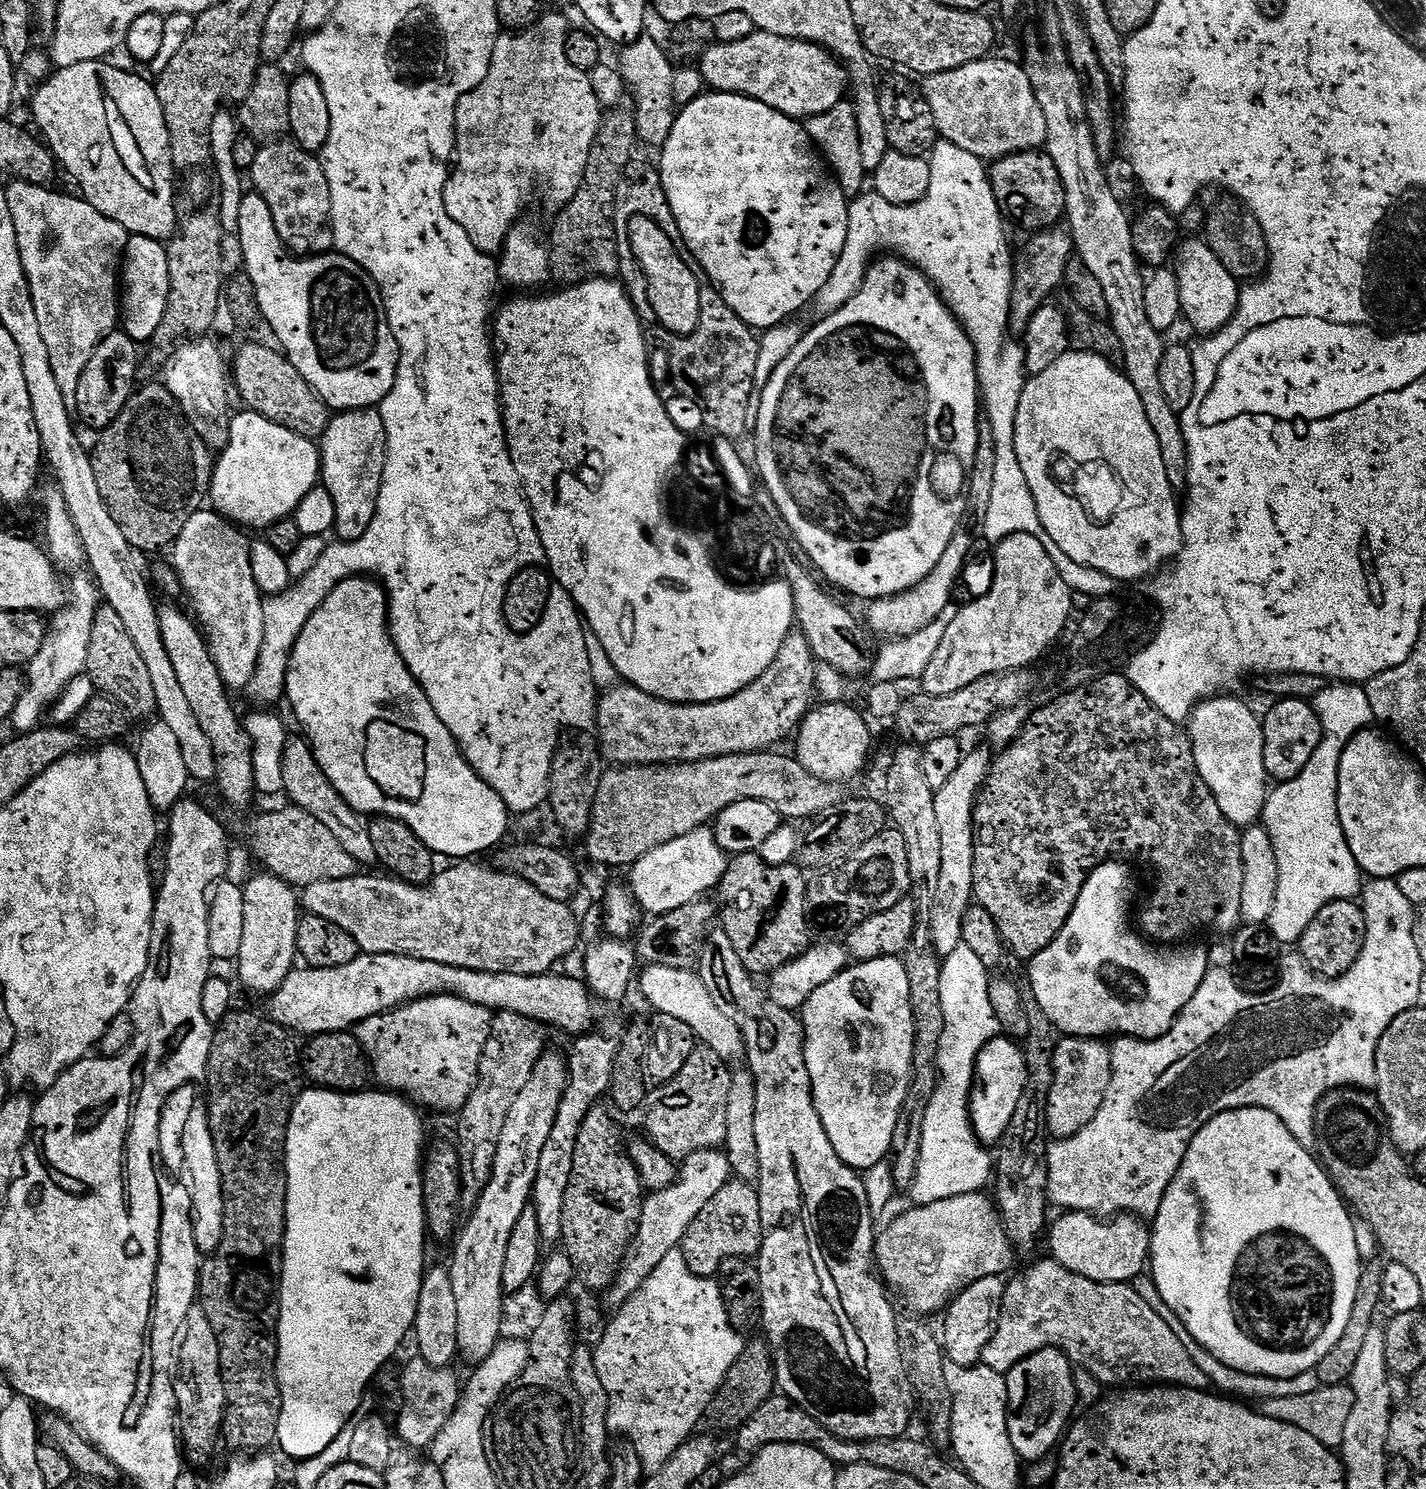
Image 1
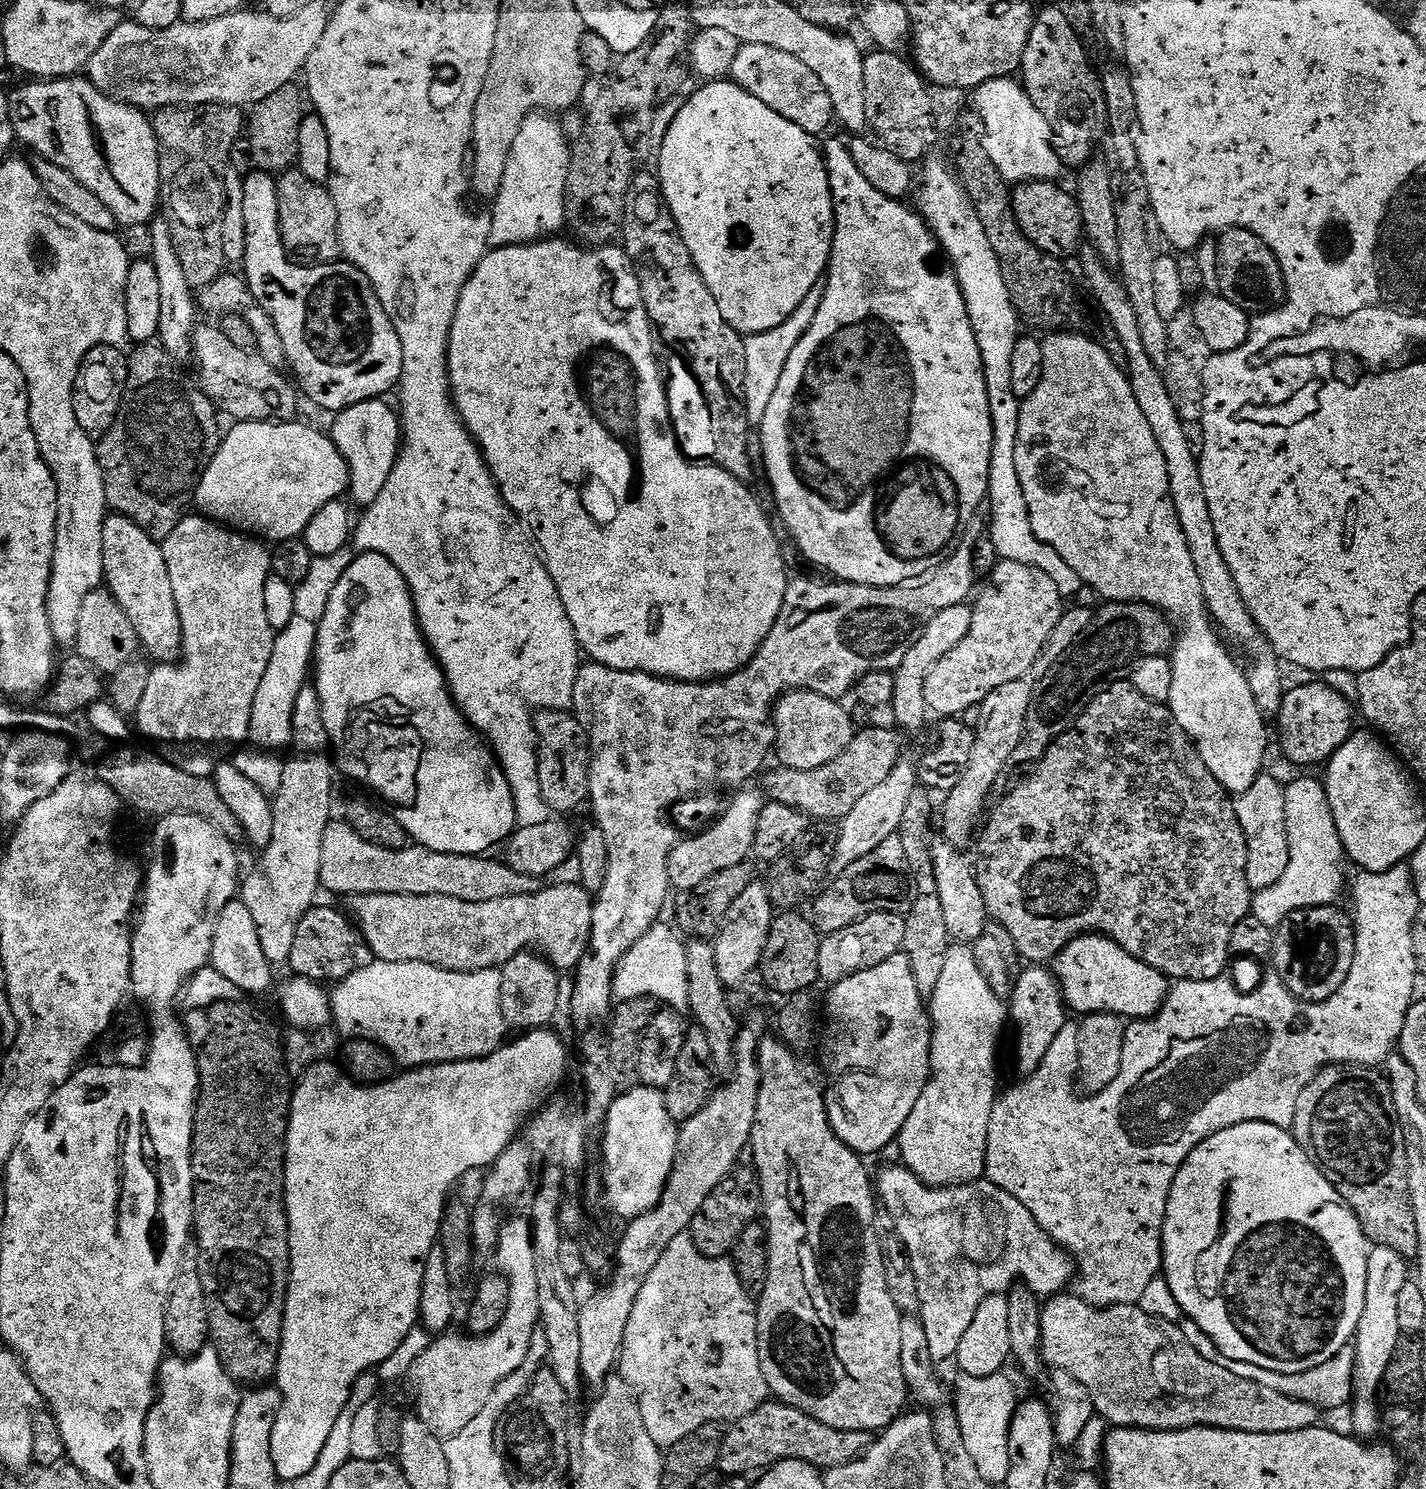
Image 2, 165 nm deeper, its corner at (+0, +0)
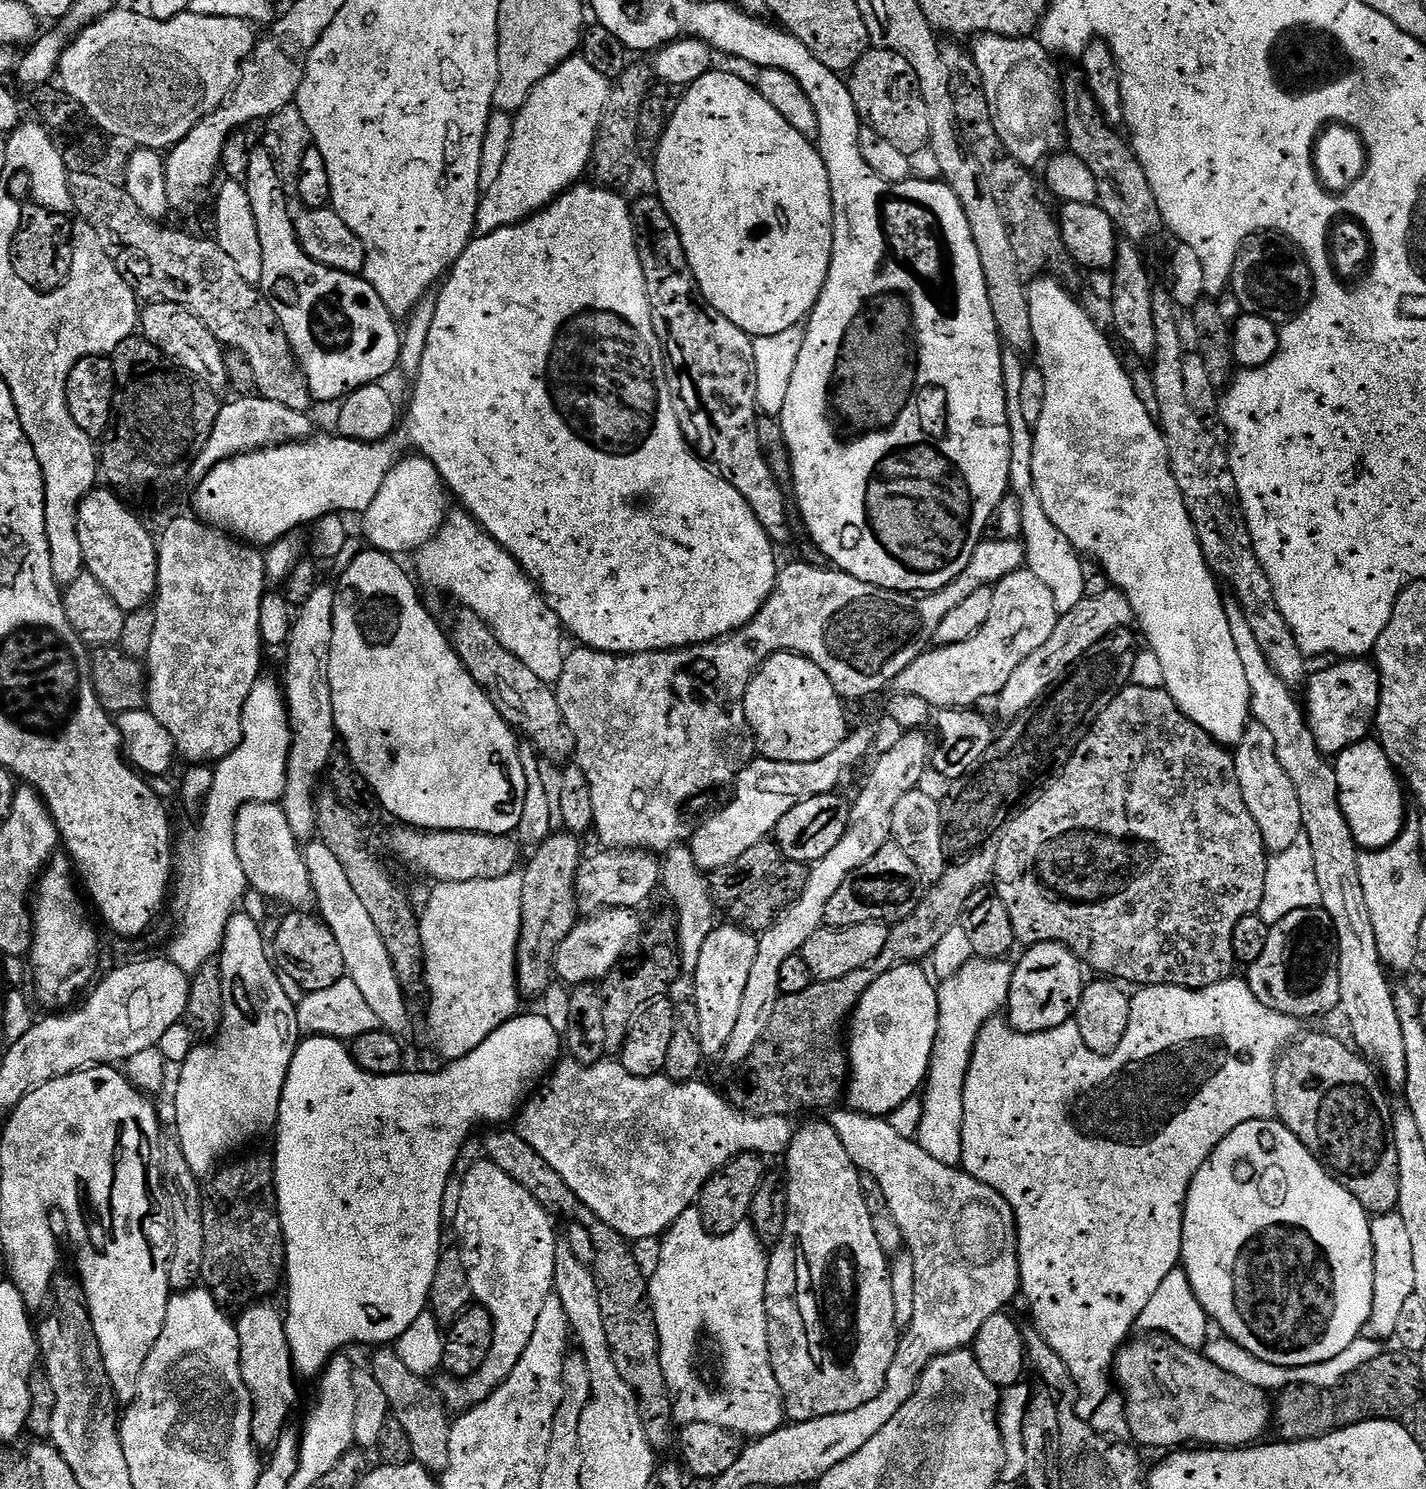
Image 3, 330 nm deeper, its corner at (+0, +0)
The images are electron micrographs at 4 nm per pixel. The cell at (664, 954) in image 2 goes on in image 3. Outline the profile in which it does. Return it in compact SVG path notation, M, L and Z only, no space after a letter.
M606 908L595 916L581 919L556 947L556 974L565 985L575 986L603 981L621 963L632 943L642 936L642 920L631 908Z

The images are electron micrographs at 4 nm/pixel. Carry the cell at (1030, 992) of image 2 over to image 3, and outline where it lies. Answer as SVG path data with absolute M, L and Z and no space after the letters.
M1034 944L1019 961L1015 961L1010 982L1010 994L1006 1005L1006 1019L1015 1032L1024 1032L1029 1036L1035 1032L1054 1030L1069 1023L1076 1015L1076 1007L1084 993L1086 977L1080 959L1065 944Z

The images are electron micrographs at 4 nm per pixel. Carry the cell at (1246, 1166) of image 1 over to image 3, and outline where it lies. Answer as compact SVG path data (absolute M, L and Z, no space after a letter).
M1273 1118L1271 1120L1251 1120L1242 1126L1238 1126L1234 1130L1230 1130L1230 1134L1226 1134L1226 1138L1222 1138L1222 1142L1210 1154L1210 1158L1202 1166L1202 1170L1198 1170L1198 1174L1194 1174L1194 1178L1190 1182L1190 1190L1186 1194L1186 1202L1184 1203L1184 1221L1182 1222L1182 1250L1180 1251L1180 1259L1182 1266L1186 1270L1186 1274L1190 1278L1190 1286L1194 1286L1194 1294L1197 1295L1198 1302L1203 1306L1209 1321L1213 1325L1216 1324L1223 1335L1230 1337L1234 1342L1238 1342L1238 1346L1242 1346L1246 1350L1250 1350L1250 1354L1254 1354L1254 1358L1262 1358L1262 1362L1274 1362L1274 1366L1314 1366L1318 1362L1326 1362L1336 1355L1342 1354L1342 1350L1346 1350L1346 1346L1350 1346L1350 1342L1361 1339L1360 1332L1369 1327L1368 1319L1372 1313L1374 1306L1374 1246L1372 1245L1372 1221L1369 1213L1364 1211L1364 1207L1358 1202L1358 1198L1354 1198L1354 1194L1350 1194L1350 1190L1346 1190L1336 1181L1336 1177L1317 1160L1315 1154L1310 1150L1306 1150L1306 1146L1302 1146L1302 1142L1286 1125L1280 1123L1279 1120Z

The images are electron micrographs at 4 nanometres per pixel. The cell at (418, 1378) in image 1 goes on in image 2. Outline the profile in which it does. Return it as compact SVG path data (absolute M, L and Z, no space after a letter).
M516 1216L513 1220L505 1219L500 1225L500 1240L496 1244L494 1261L501 1273L508 1277L510 1284L510 1310L506 1310L506 1318L502 1318L502 1326L498 1326L488 1336L450 1336L433 1339L431 1346L414 1362L410 1373L412 1380L412 1392L416 1395L415 1415L420 1417L434 1434L441 1438L447 1438L466 1430L478 1414L482 1414L482 1406L490 1402L494 1390L514 1370L526 1362L530 1354L530 1346L534 1343L535 1334L540 1323L540 1311L538 1310L538 1274L534 1270L534 1246L532 1245L532 1225L527 1219Z

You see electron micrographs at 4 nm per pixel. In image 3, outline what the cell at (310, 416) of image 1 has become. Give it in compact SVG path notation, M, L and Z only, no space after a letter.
M164 300L147 303L140 314L140 332L143 339L150 341L169 360L205 387L220 392L229 385L225 351L220 341L214 338L214 334L210 333L200 319L184 307L178 306L177 303L166 303Z

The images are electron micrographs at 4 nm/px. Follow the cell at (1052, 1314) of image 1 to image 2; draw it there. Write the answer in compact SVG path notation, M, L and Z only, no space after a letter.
M1057 1294L1043 1305L1041 1314L1041 1344L1040 1353L1043 1363L1052 1370L1062 1370L1070 1374L1082 1386L1086 1386L1086 1394L1090 1394L1090 1402L1094 1402L1096 1415L1107 1420L1112 1428L1145 1428L1155 1432L1173 1432L1174 1430L1186 1430L1187 1428L1221 1428L1222 1430L1238 1430L1246 1434L1290 1434L1290 1430L1310 1430L1317 1427L1321 1409L1310 1402L1302 1402L1302 1398L1289 1398L1286 1394L1278 1394L1278 1390L1269 1390L1267 1386L1258 1386L1258 1382L1249 1382L1246 1378L1238 1378L1238 1374L1209 1362L1202 1358L1190 1342L1186 1342L1186 1334L1182 1334L1179 1323L1163 1320L1154 1314L1146 1314L1139 1304L1109 1304L1106 1308L1098 1308L1081 1300L1079 1295Z

